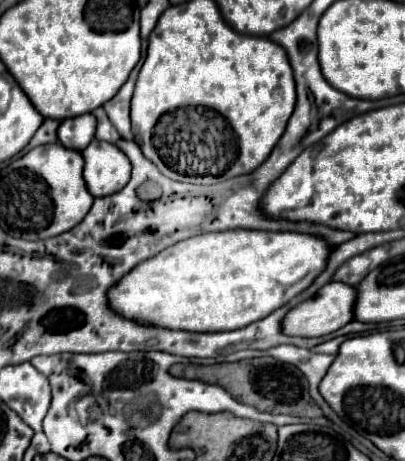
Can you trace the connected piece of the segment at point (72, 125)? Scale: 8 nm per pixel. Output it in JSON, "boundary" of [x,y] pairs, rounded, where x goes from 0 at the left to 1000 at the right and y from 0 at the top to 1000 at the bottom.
{"boundary":[[[225,245],[160,258],[146,271],[151,315],[165,319],[165,323],[205,328],[225,310],[225,302],[235,297],[235,271],[240,271],[240,262],[235,262],[235,254]]]}

